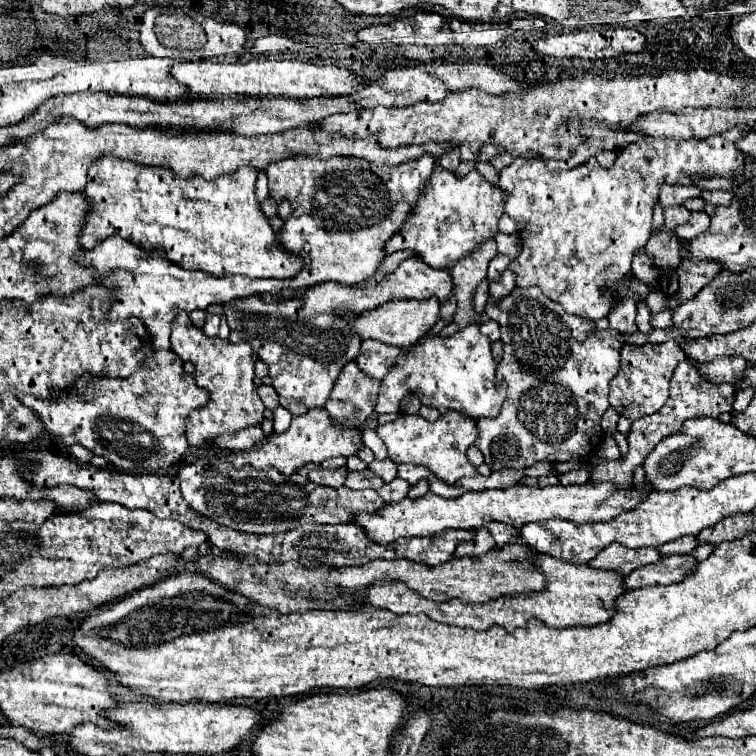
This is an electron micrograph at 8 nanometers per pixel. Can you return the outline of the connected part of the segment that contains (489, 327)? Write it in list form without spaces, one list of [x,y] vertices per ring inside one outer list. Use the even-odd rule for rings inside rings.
[[[487,320],[485,324],[481,324],[481,334],[485,334],[491,342],[497,342],[499,340],[499,324],[495,320]]]

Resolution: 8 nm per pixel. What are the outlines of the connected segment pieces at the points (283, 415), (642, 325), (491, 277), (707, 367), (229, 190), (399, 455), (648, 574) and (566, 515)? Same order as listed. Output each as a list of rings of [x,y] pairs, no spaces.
[[[277,408],[275,410],[275,416],[273,416],[273,422],[275,422],[275,432],[277,434],[281,434],[281,432],[285,432],[289,426],[291,426],[291,420],[293,420],[293,416],[285,410],[285,408]]]
[[[639,302],[639,314],[637,314],[637,326],[639,326],[639,332],[643,334],[649,334],[653,328],[651,328],[651,312],[649,308],[645,306],[645,302]]]
[[[497,254],[491,262],[489,262],[489,272],[487,272],[487,282],[489,284],[493,284],[499,276],[501,276],[501,272],[509,266],[509,258],[507,256],[501,256],[501,254]]]
[[[727,356],[727,358],[719,358],[719,360],[713,360],[713,362],[697,362],[697,360],[691,360],[687,358],[697,370],[699,374],[715,384],[715,386],[721,386],[721,384],[729,384],[733,388],[739,388],[743,378],[745,378],[745,370],[751,366],[745,358],[739,358],[739,356]]]
[[[103,156],[91,166],[89,182],[83,190],[93,204],[81,238],[83,248],[93,250],[99,242],[121,236],[143,250],[163,252],[185,270],[203,270],[213,276],[241,274],[249,278],[293,278],[305,268],[305,262],[299,254],[289,252],[279,244],[277,232],[271,228],[269,218],[255,200],[255,182],[257,170],[247,166],[213,180],[203,180],[199,176],[179,178],[179,174],[169,168],[151,168],[133,160]]]
[[[447,412],[437,422],[427,422],[421,416],[399,414],[391,424],[387,424],[387,430],[383,430],[383,440],[387,444],[393,444],[393,448],[387,450],[389,458],[395,464],[403,462],[421,464],[449,486],[465,476],[477,474],[477,468],[467,460],[467,448],[473,446],[477,438],[479,438],[477,420],[459,412]]]
[[[687,554],[675,558],[661,558],[655,564],[647,564],[639,570],[633,570],[625,578],[625,588],[635,590],[645,586],[667,586],[671,582],[681,582],[695,566],[697,562],[691,560]]]
[[[583,484],[583,486],[547,486],[547,488],[529,488],[513,486],[505,490],[481,490],[469,492],[455,500],[445,500],[427,492],[419,500],[405,498],[403,502],[391,502],[375,514],[357,514],[355,524],[363,526],[367,534],[379,544],[391,544],[397,538],[409,536],[435,536],[445,528],[485,528],[487,522],[497,520],[521,528],[529,522],[541,520],[571,520],[571,522],[607,522],[625,510],[633,510],[649,494],[651,486],[645,492],[639,490],[617,490],[611,484]]]

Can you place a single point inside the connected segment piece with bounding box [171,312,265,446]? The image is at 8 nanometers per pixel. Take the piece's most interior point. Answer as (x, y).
(225, 370)

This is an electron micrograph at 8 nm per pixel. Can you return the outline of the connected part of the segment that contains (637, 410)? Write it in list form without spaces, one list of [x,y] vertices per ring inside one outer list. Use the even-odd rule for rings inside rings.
[[[647,342],[643,346],[625,344],[621,350],[619,374],[611,380],[609,404],[617,408],[617,412],[631,422],[645,414],[657,412],[661,406],[665,406],[669,398],[669,380],[673,376],[675,366],[681,360],[685,360],[685,354],[677,342],[665,342],[665,344]]]

